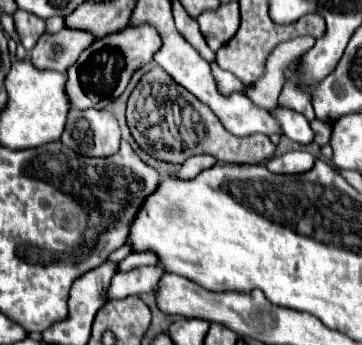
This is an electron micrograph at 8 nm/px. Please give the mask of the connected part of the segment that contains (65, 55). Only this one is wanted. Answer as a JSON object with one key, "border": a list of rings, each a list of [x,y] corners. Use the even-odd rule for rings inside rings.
{"border":[[[63,27],[61,31],[49,35],[43,33],[31,51],[31,61],[39,69],[53,69],[59,73],[67,73],[67,67],[73,65],[79,55],[95,41],[89,31]]]}

